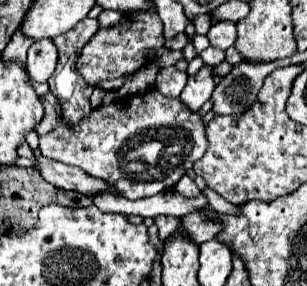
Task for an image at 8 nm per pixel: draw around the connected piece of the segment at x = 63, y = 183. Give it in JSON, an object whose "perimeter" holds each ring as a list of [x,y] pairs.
{"perimeter":[[[35,150],[35,156],[39,158],[41,176],[57,188],[81,192],[81,194],[87,194],[87,196],[95,196],[99,192],[117,194],[113,186],[107,186],[107,182],[103,182],[101,178],[91,178],[85,170],[79,170],[75,166],[67,166],[67,164],[59,164],[55,160],[43,158],[39,150]]]}

